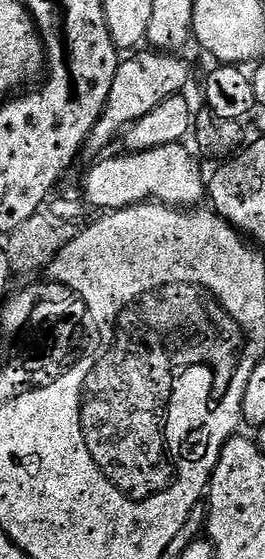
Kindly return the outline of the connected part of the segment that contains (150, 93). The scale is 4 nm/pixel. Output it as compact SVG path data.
M136 51L128 58L120 59L117 74L113 74L113 86L109 86L109 98L103 107L101 118L93 126L89 138L82 147L82 159L94 162L108 151L111 143L137 118L145 118L149 110L157 110L165 98L182 93L184 86L192 79L191 68L179 56L171 52Z

